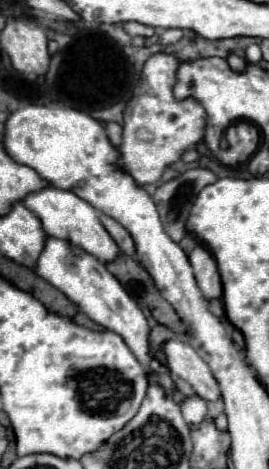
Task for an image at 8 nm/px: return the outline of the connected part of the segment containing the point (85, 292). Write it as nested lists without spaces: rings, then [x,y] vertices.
[[[47,237],[43,251],[37,259],[35,271],[39,277],[43,277],[51,285],[55,285],[59,291],[63,291],[89,319],[93,319],[95,323],[121,335],[123,341],[127,343],[127,347],[137,357],[137,361],[147,369],[149,381],[161,381],[161,385],[165,385],[167,393],[173,391],[175,383],[171,379],[169,367],[161,365],[157,359],[149,357],[149,325],[147,325],[145,315],[141,313],[137,301],[131,299],[125,293],[125,289],[121,287],[121,283],[107,271],[105,263],[101,263],[97,257],[89,255],[81,247],[75,247],[57,237]]]

